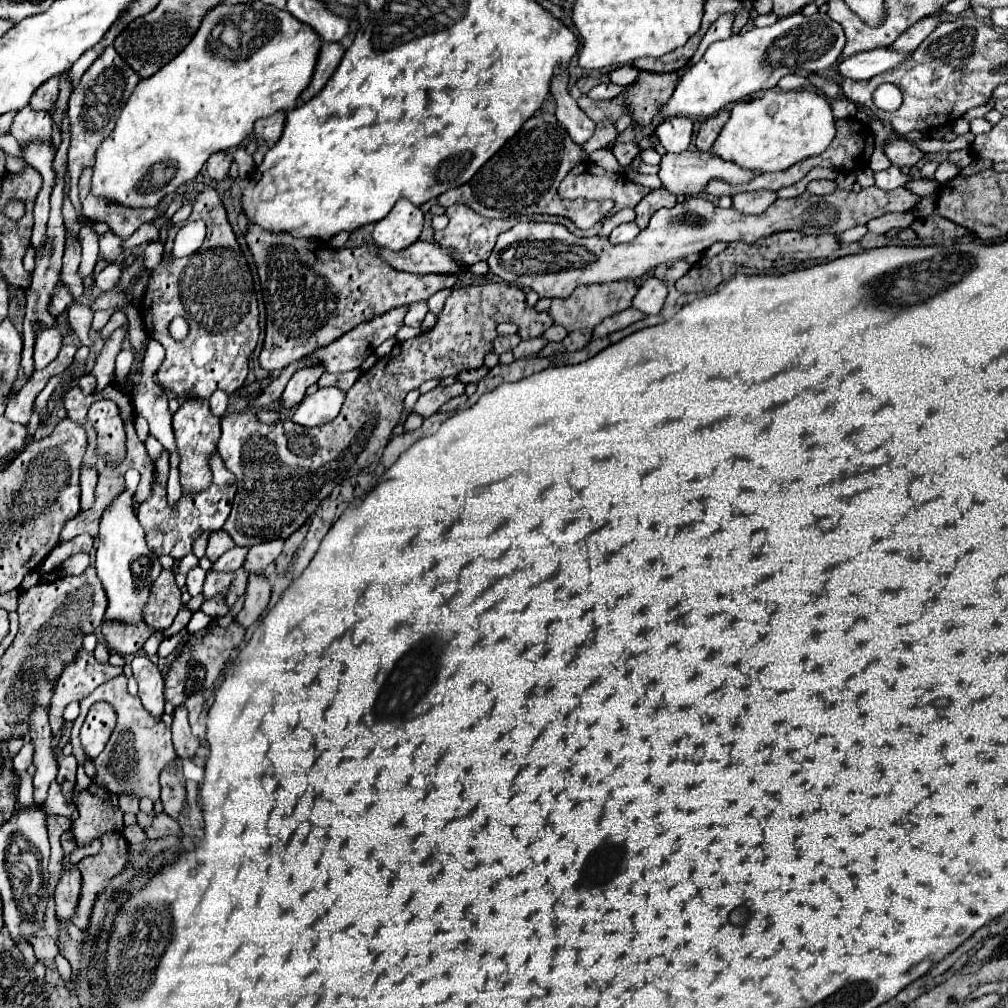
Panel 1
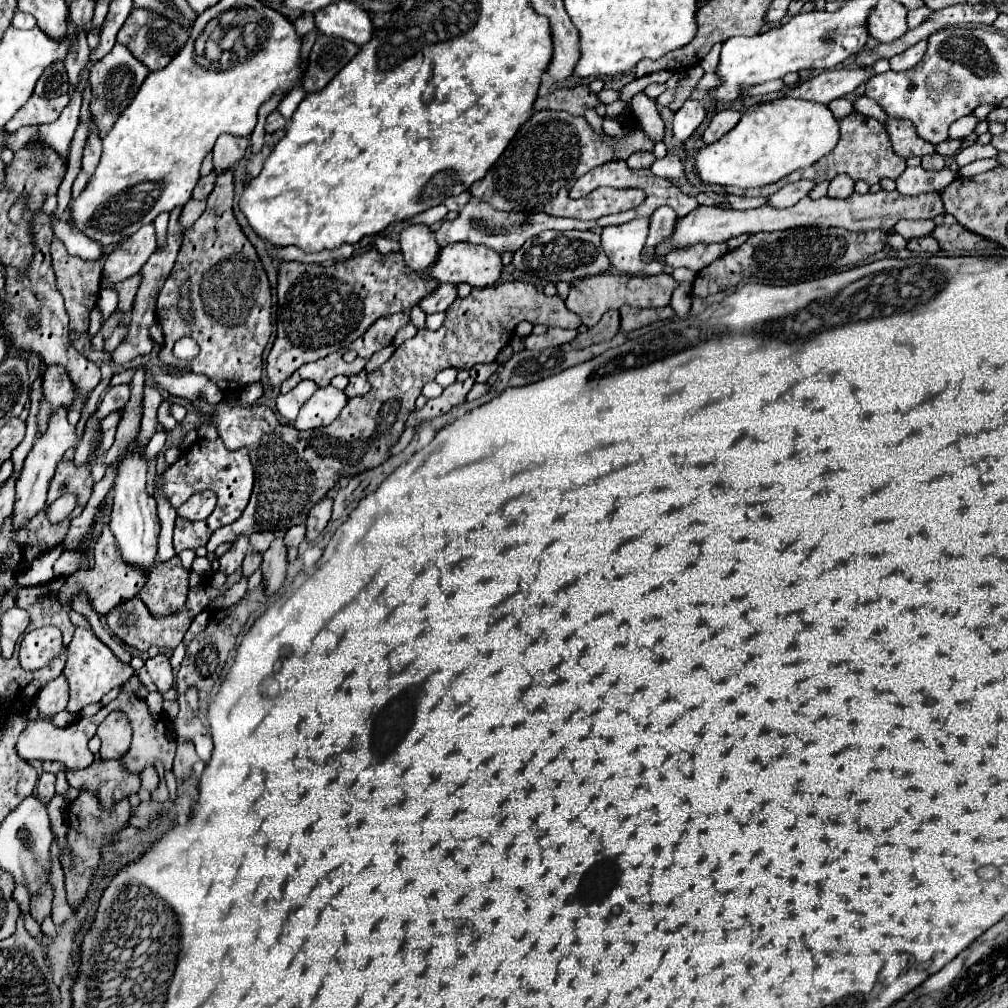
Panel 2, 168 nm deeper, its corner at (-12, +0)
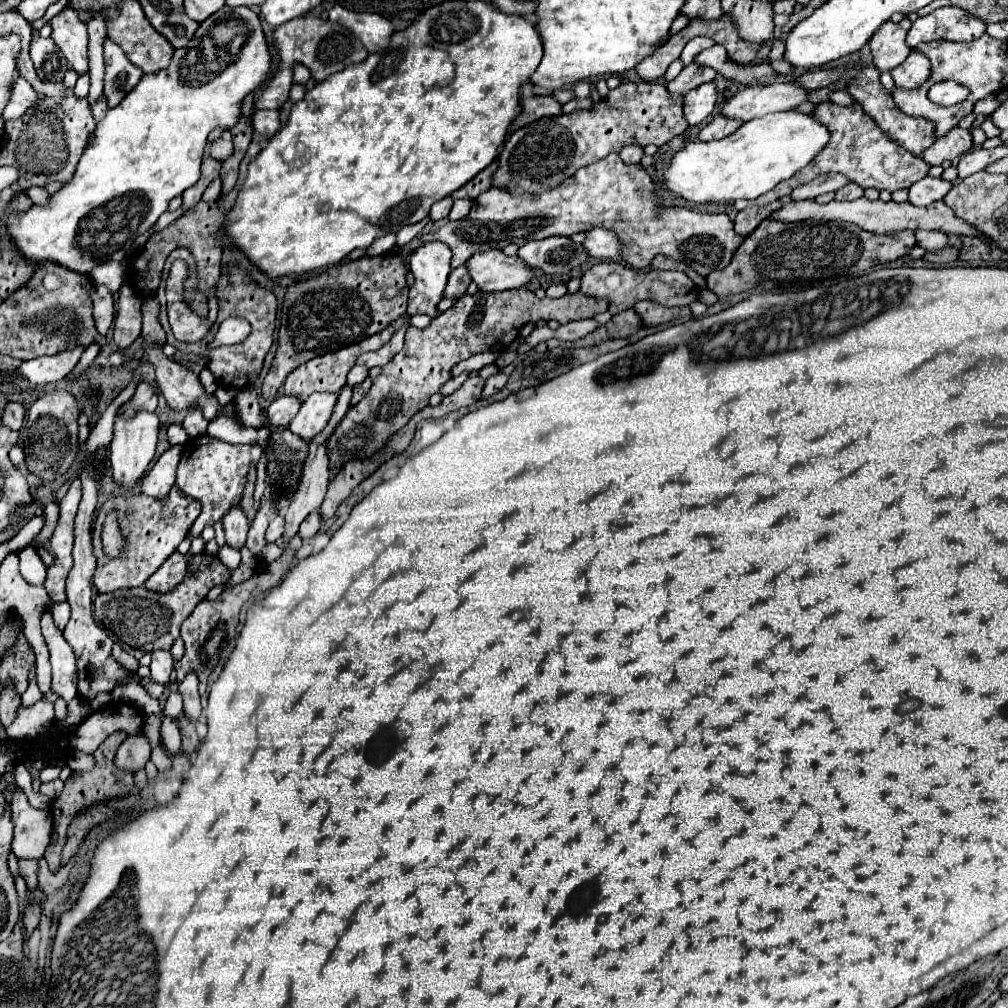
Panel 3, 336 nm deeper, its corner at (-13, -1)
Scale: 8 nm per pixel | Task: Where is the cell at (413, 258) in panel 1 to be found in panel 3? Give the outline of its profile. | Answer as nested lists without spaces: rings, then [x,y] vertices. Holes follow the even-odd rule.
[[[502,250],[474,252],[466,260],[472,282],[484,292],[502,292],[522,288],[530,282],[532,272],[518,256],[506,256]]]

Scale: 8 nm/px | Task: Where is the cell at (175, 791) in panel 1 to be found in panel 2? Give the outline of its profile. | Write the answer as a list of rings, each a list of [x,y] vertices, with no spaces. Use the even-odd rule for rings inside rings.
[[[177,739],[177,755],[173,761],[173,773],[175,773],[177,781],[185,781],[191,775],[191,767],[195,761],[199,761],[199,757],[195,753],[193,741]]]

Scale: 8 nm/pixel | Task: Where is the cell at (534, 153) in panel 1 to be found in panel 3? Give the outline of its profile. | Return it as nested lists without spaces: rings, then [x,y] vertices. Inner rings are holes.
[[[656,82],[620,84],[618,88],[610,90],[610,94],[600,104],[594,104],[592,110],[574,110],[562,116],[540,118],[528,126],[514,130],[506,138],[504,148],[498,156],[498,170],[492,174],[492,182],[494,182],[492,186],[506,188],[510,194],[516,194],[516,196],[522,196],[522,194],[540,196],[542,192],[548,192],[554,186],[562,184],[570,176],[570,172],[576,172],[584,164],[598,162],[608,154],[620,152],[624,146],[630,146],[630,144],[636,144],[642,148],[648,144],[662,146],[674,136],[680,136],[686,128],[688,126],[682,114],[682,100],[672,100],[668,96],[668,90],[662,84],[656,84]]]

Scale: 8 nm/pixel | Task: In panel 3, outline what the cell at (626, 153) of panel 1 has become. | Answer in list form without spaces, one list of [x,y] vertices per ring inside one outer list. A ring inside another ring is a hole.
[[[624,146],[620,150],[620,158],[626,162],[626,164],[638,164],[644,156],[644,150],[640,146]]]

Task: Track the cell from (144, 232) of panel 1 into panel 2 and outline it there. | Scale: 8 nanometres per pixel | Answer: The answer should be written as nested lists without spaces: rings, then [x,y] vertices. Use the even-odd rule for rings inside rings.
[[[53,239],[51,255],[53,255],[55,277],[57,277],[55,285],[57,285],[59,293],[63,295],[65,310],[69,316],[69,341],[75,343],[79,339],[79,335],[85,333],[89,327],[89,313],[95,307],[95,303],[99,299],[99,291],[101,291],[101,271],[103,271],[105,259],[101,259],[101,263],[91,263],[91,261],[73,257],[67,253],[65,245],[59,239]]]

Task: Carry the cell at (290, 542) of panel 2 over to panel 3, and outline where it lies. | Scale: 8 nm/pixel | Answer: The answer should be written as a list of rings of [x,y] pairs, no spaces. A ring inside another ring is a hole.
[[[314,512],[300,524],[298,534],[300,534],[300,538],[312,538],[318,530],[320,530],[320,518],[318,518],[318,512]]]

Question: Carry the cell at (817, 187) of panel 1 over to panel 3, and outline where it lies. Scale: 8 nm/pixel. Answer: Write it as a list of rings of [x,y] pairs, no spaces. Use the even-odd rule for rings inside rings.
[[[848,182],[848,184],[842,186],[840,190],[836,190],[836,200],[856,200],[856,198],[860,198],[862,194],[864,194],[864,190],[862,190],[858,184]]]

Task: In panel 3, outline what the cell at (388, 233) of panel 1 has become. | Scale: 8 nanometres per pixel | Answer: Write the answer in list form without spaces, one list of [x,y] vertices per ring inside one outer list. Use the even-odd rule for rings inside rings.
[[[428,242],[416,248],[410,256],[410,270],[414,272],[416,284],[410,290],[410,302],[408,302],[408,316],[414,314],[428,314],[436,316],[436,304],[442,300],[442,290],[446,286],[446,278],[450,274],[450,248],[442,242]]]

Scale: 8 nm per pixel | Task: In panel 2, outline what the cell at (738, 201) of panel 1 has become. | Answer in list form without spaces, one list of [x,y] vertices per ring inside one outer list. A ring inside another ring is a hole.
[[[803,179],[803,181],[797,181],[797,183],[789,183],[789,185],[785,185],[783,189],[779,189],[775,195],[769,197],[769,205],[779,207],[779,209],[791,207],[791,205],[795,205],[799,199],[807,197],[809,191],[811,191],[815,185],[817,185],[815,181],[805,181],[805,179]]]

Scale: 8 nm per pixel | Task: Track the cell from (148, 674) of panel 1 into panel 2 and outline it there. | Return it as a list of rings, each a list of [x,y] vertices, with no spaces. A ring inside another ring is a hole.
[[[159,653],[157,657],[151,657],[145,661],[147,673],[151,675],[151,681],[159,687],[161,693],[169,691],[173,685],[173,671],[169,665],[169,657],[165,653]]]

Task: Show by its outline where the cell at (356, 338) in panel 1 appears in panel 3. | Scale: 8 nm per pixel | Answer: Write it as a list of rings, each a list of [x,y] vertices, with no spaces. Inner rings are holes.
[[[390,324],[386,330],[374,334],[374,336],[370,336],[370,338],[358,342],[358,344],[352,344],[352,346],[342,348],[342,350],[336,350],[336,352],[330,352],[330,354],[324,354],[324,356],[318,356],[318,358],[314,358],[314,360],[308,360],[306,364],[298,366],[298,368],[286,378],[286,382],[284,382],[284,394],[294,394],[294,396],[298,396],[300,400],[306,400],[312,392],[338,392],[338,390],[344,386],[344,382],[346,382],[346,374],[348,374],[350,368],[356,364],[356,358],[358,358],[362,352],[382,348],[382,346],[392,338],[394,330],[396,330],[396,326]]]

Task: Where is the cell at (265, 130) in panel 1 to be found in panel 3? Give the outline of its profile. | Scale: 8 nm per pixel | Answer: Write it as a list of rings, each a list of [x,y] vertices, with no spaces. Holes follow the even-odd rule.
[[[256,110],[254,112],[254,130],[264,136],[274,136],[280,130],[280,114],[278,110]]]

